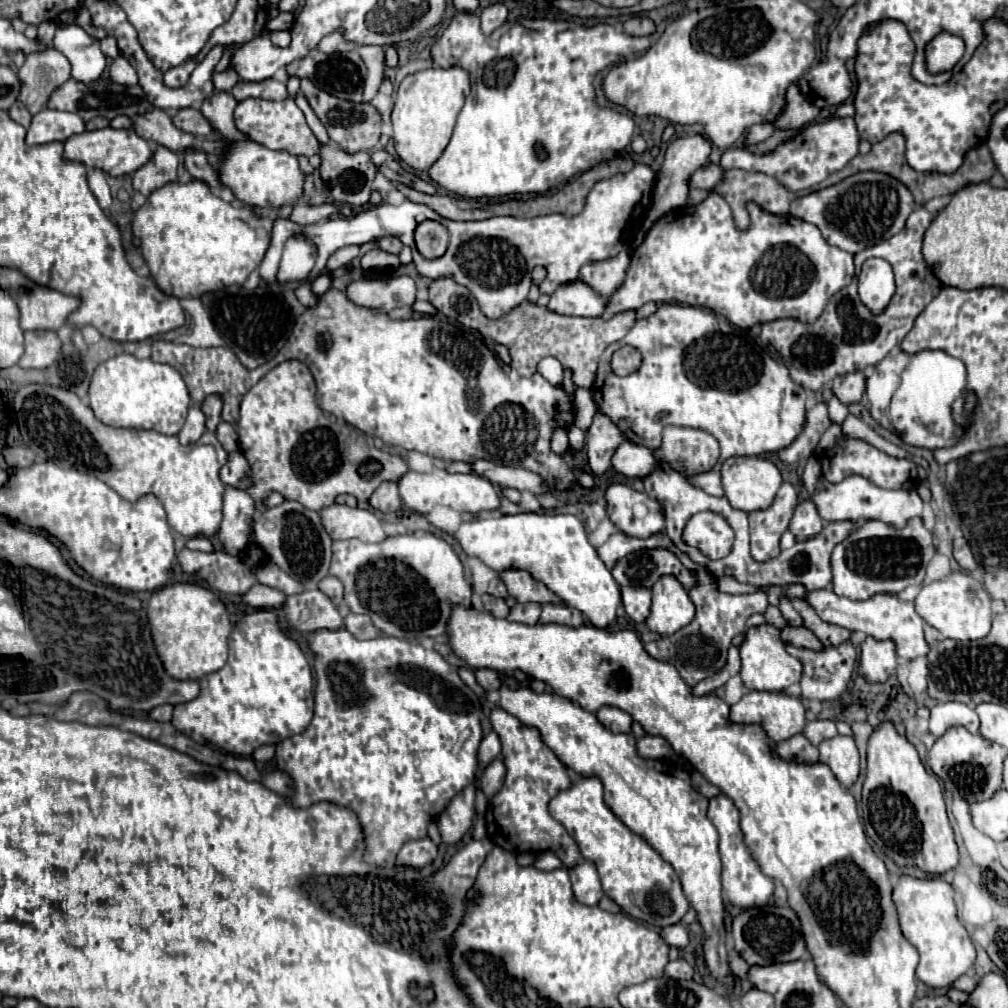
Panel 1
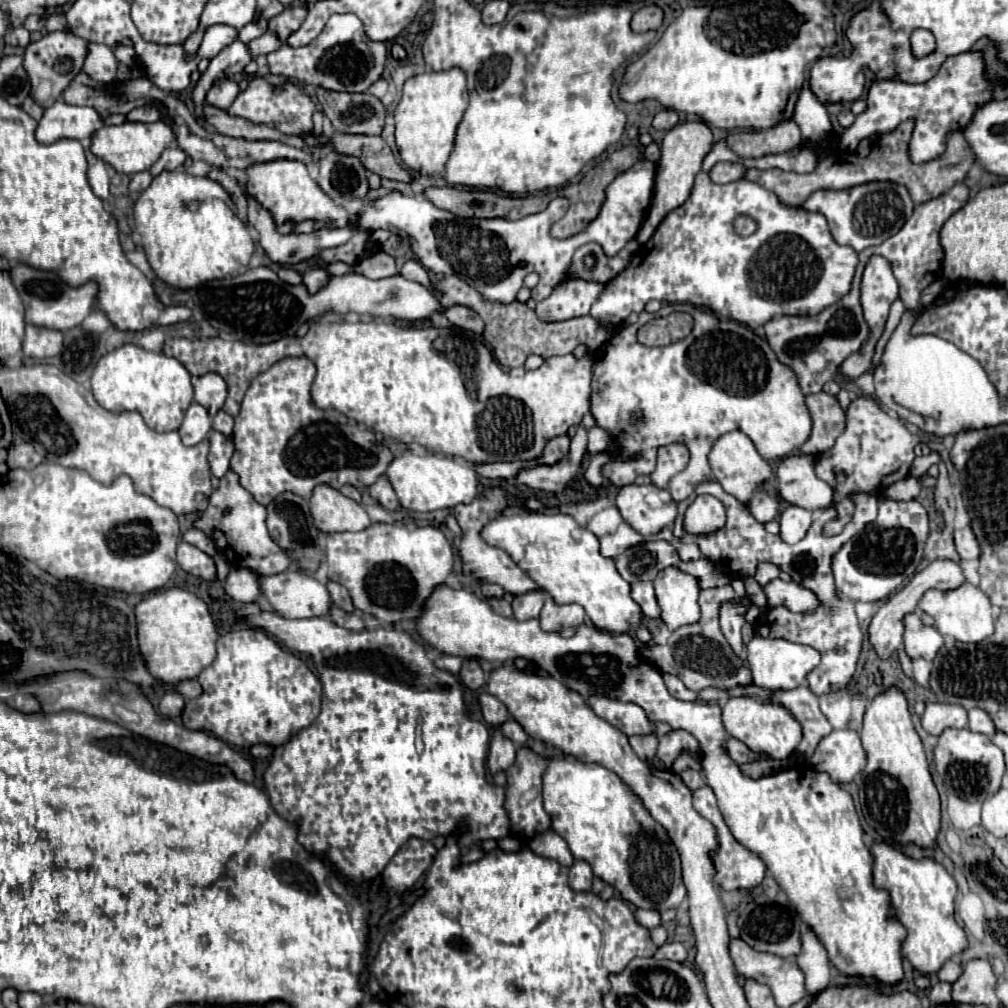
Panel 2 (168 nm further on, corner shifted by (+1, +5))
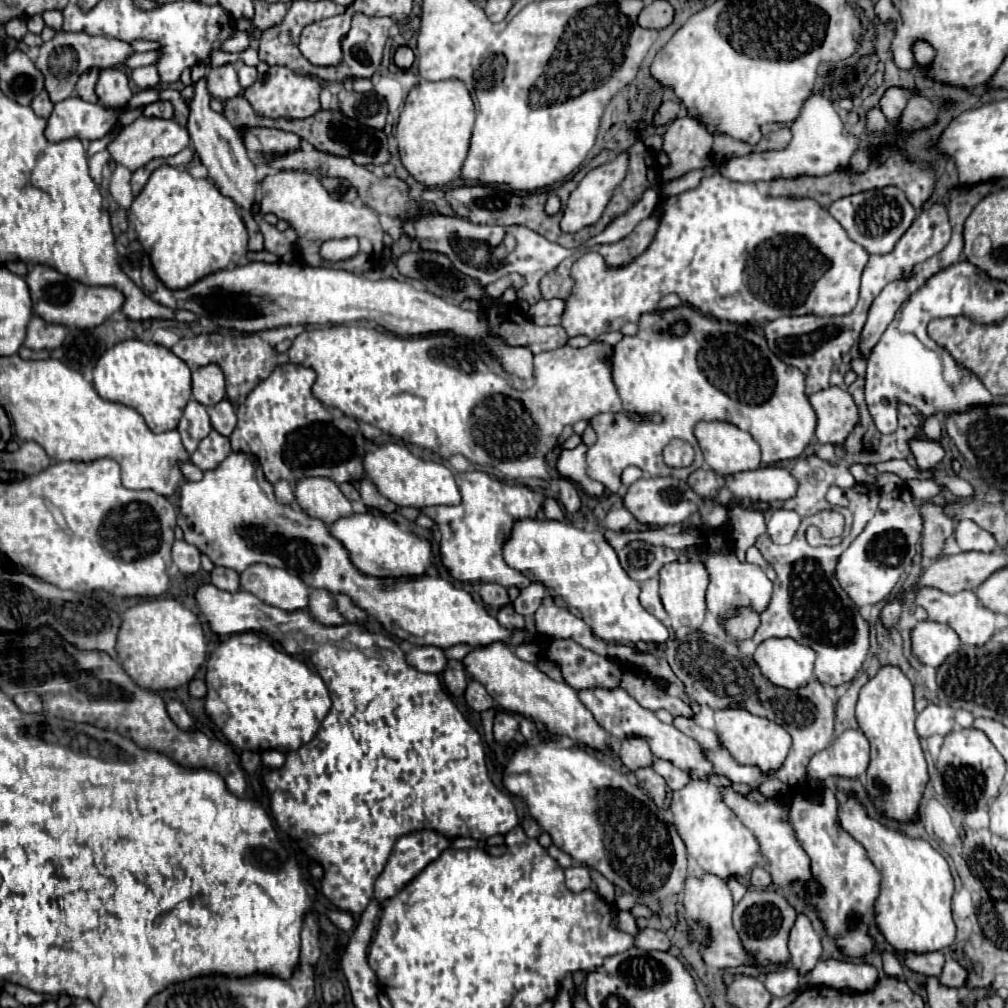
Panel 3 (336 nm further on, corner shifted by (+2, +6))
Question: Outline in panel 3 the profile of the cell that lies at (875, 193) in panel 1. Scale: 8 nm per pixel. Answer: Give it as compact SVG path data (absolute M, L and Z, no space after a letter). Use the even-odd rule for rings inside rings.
M895 186L839 198L829 206L829 214L847 230L849 238L863 246L869 254L889 254L915 220L913 206L905 198L905 194Z

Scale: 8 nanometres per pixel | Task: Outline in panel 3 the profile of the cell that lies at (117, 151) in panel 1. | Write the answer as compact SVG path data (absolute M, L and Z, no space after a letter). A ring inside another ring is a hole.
M139 116L133 124L123 126L117 140L113 140L107 150L111 154L111 158L117 164L123 164L125 168L129 168L131 172L145 166L147 162L151 162L153 158L167 158L167 156L175 156L177 152L181 152L183 148L187 148L191 144L191 136L187 132L185 126L181 126L175 120L165 120L165 118L147 118L147 116Z

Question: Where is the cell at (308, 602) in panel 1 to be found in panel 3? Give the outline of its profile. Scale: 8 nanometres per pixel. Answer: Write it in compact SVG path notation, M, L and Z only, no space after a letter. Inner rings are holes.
M255 564L239 574L239 582L241 590L255 594L259 600L267 602L269 606L287 612L307 608L309 602L307 586L303 584L301 578L295 578L293 574L281 568Z

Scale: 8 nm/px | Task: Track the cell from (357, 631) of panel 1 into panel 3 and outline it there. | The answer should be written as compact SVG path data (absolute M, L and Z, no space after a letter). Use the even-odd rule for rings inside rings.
M311 590L311 598L309 598L309 606L307 612L325 626L337 626L343 624L345 618L339 614L339 610L331 608L331 594L327 590Z

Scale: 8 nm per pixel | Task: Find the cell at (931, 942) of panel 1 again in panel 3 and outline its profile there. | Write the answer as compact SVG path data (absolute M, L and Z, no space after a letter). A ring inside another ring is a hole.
M847 794L839 804L839 822L867 850L869 860L881 872L881 890L875 900L875 924L885 940L899 952L945 950L955 940L955 922L951 918L953 876L947 860L923 838L909 838L895 828L873 820L865 806Z

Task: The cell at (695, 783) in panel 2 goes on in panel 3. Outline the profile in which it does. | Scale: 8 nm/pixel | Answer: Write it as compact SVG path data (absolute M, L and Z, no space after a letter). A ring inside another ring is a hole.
M657 758L657 760L651 764L651 768L653 768L659 776L665 778L665 782L667 782L667 786L669 786L671 790L679 790L679 788L683 788L683 786L691 780L687 772L683 772L681 768L673 766L673 764L667 762L667 760L659 760L659 758Z

